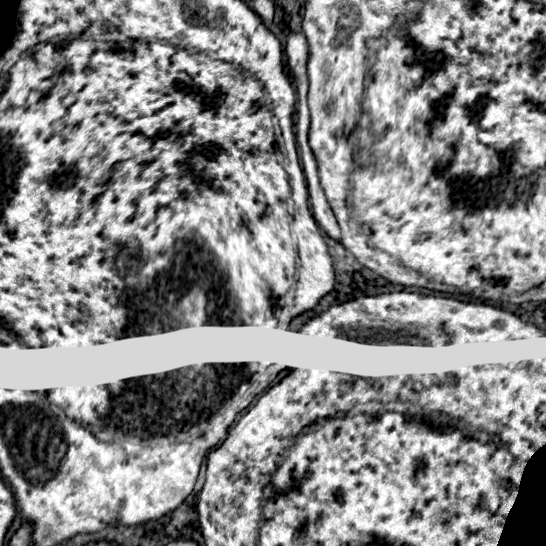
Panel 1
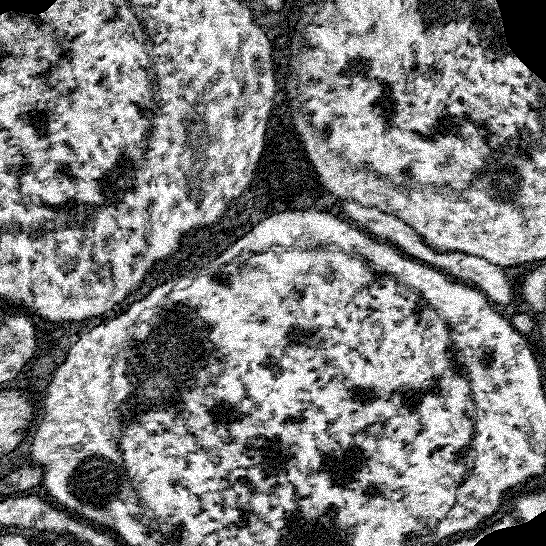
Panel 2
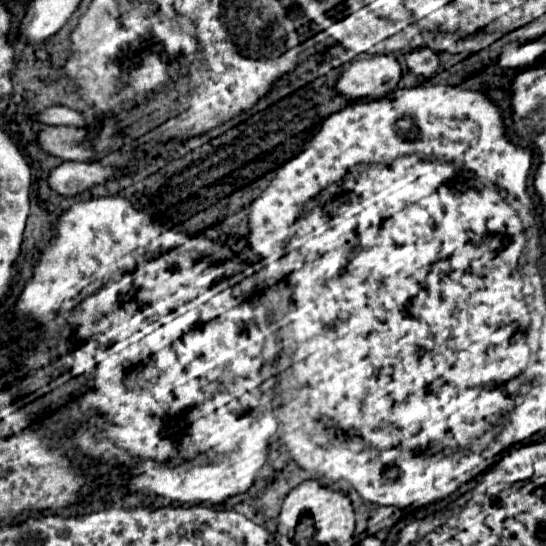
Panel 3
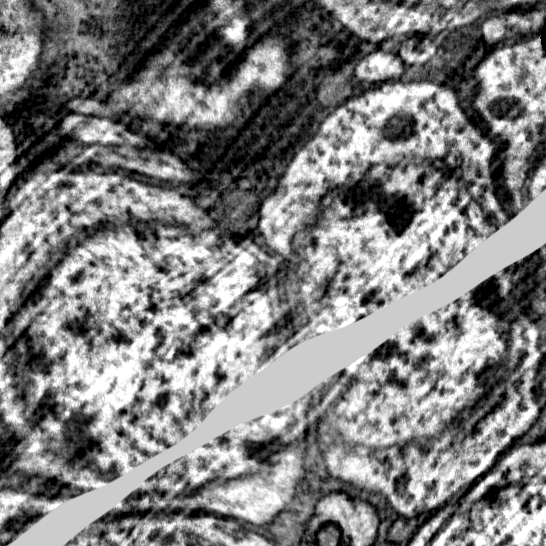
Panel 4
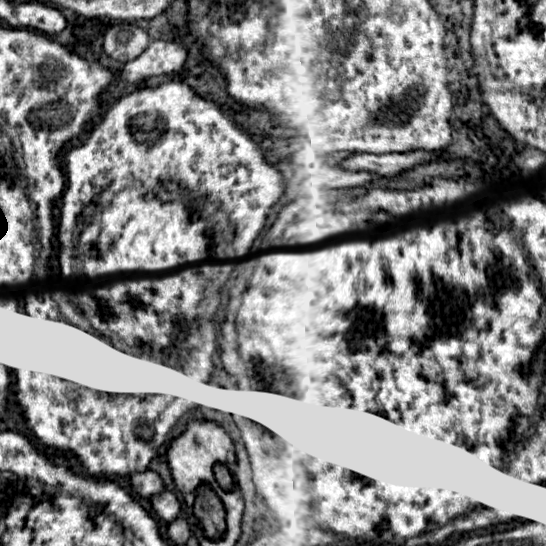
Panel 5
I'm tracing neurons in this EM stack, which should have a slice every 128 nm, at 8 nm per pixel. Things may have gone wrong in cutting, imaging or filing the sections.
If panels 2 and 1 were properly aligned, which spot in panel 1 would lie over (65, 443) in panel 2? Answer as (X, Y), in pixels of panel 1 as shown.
(80, 479)

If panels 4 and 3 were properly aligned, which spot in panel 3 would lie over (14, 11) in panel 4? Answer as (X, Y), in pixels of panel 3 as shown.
(24, 25)

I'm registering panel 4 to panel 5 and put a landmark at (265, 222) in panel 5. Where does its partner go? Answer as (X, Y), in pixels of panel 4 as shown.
(289, 246)

